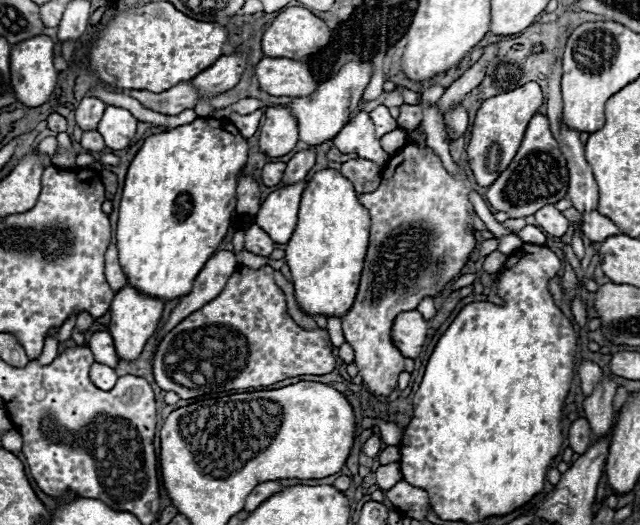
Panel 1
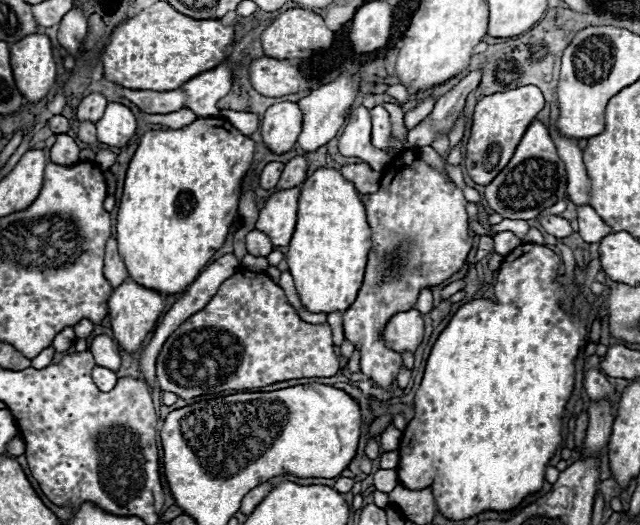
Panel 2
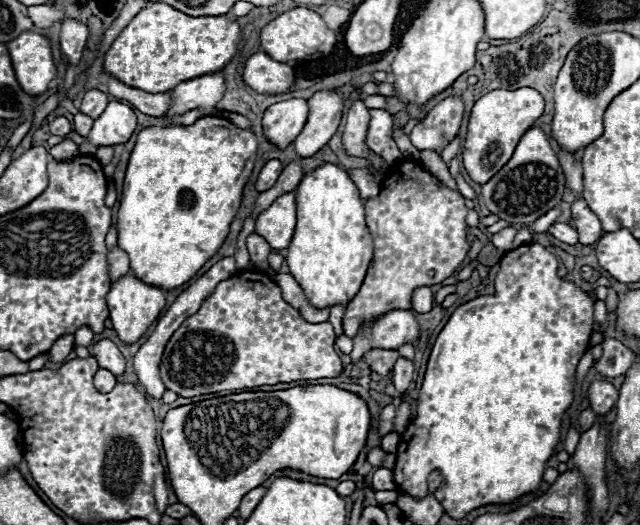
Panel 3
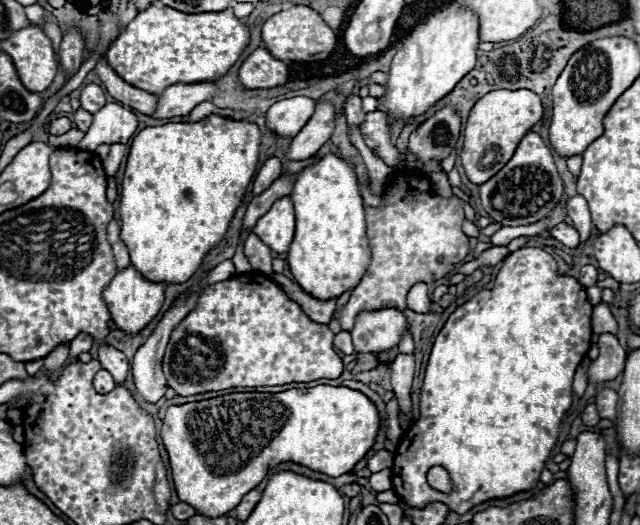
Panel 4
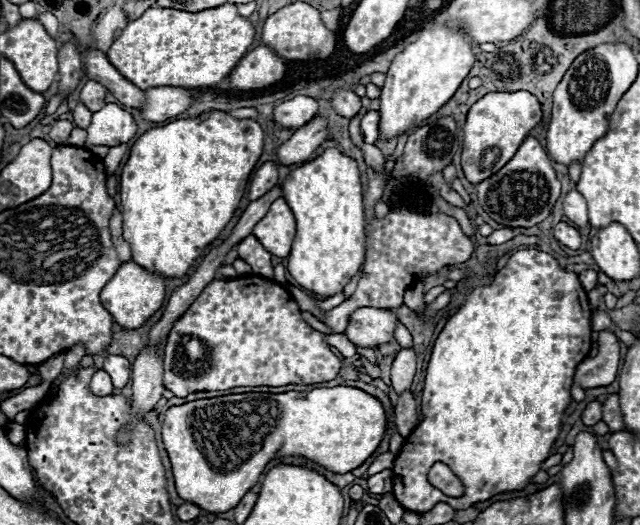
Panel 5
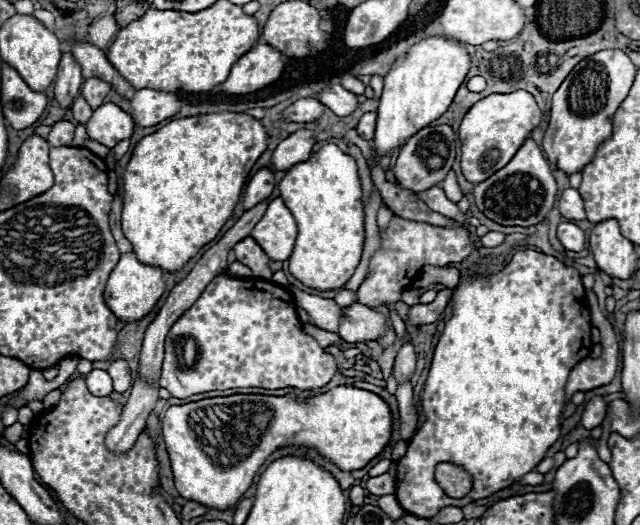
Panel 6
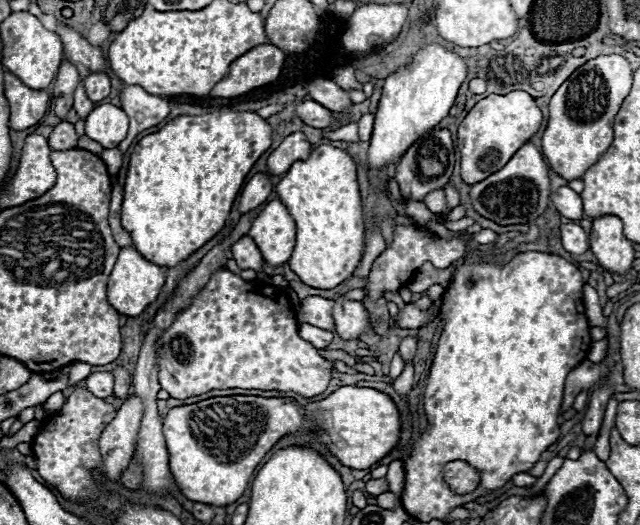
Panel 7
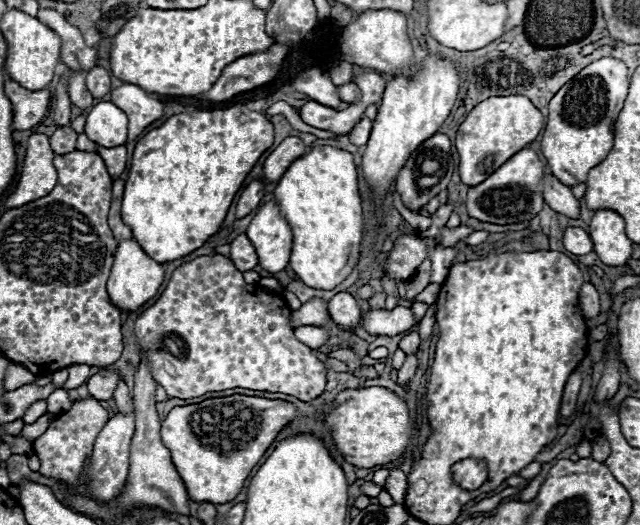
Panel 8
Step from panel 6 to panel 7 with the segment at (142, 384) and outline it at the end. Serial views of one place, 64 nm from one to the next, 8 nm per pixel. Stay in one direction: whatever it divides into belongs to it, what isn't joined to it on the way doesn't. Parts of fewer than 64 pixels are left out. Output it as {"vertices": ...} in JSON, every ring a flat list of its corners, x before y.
{"vertices":[[132,394,120,406,116,418,100,436,100,452,104,456,104,474,110,482,120,478,120,472,128,466,128,460,134,454,136,436,144,416,142,400]]}

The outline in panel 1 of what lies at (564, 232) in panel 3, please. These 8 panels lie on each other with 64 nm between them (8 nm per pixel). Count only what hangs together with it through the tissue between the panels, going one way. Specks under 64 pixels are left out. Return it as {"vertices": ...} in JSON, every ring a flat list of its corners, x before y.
{"vertices":[[546,204,544,208,540,208,540,210,534,214,534,218,536,218,536,224,538,224,546,234,558,236,558,238,564,236,564,232,566,232,568,226,570,226,570,222,562,216,560,210,556,210,554,204]]}

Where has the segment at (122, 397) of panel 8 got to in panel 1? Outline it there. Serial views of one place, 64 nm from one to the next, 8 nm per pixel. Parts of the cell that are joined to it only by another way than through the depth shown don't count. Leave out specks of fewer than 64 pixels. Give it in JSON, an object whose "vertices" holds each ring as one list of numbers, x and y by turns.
{"vertices":[[106,330,94,332,92,338,90,338,90,342,88,342,88,348,92,350,96,362,108,364,108,366,116,368,116,364,118,364,120,358,118,358,118,354,116,354,116,350,114,350,114,342,112,342,110,332,106,332]]}

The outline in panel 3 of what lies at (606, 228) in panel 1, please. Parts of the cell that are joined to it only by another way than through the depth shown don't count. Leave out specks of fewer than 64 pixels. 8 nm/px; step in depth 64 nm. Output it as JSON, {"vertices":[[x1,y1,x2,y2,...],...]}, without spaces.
{"vertices":[[574,200,572,202,572,218,576,222,576,230,580,234,582,244,594,244,602,236,602,226,598,216,588,208,584,200]]}

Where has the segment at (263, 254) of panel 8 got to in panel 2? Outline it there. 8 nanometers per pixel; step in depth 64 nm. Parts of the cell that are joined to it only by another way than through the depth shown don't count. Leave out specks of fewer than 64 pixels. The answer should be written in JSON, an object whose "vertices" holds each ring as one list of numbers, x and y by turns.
{"vertices":[[302,184,288,190,278,190,266,200,264,208,260,210,260,216,256,220,256,230,270,236,274,246,290,244,290,238,296,226,300,190,302,190]]}

